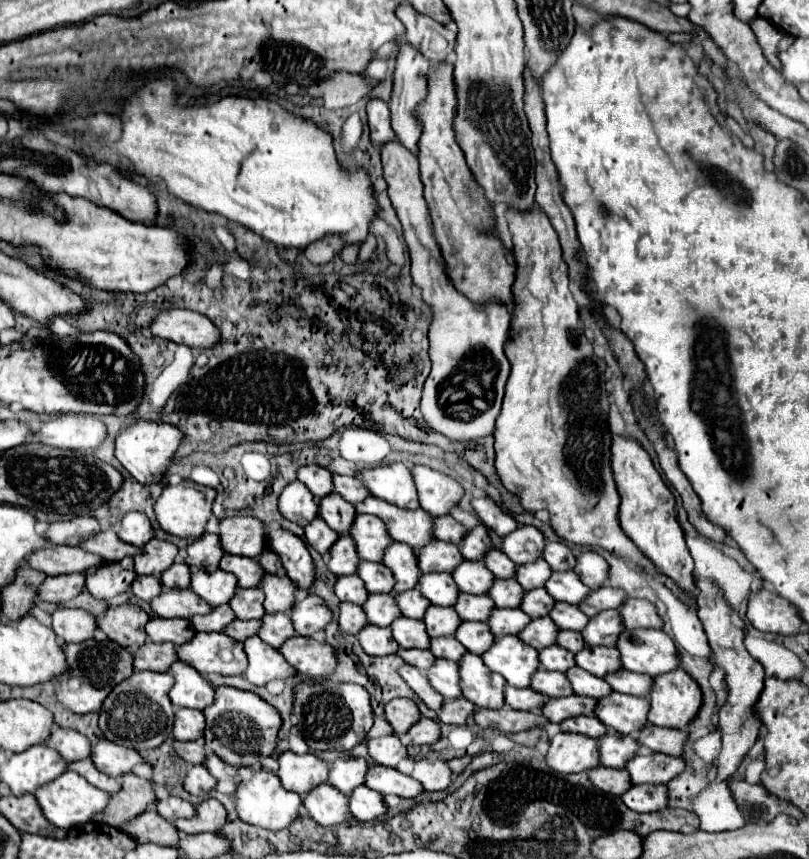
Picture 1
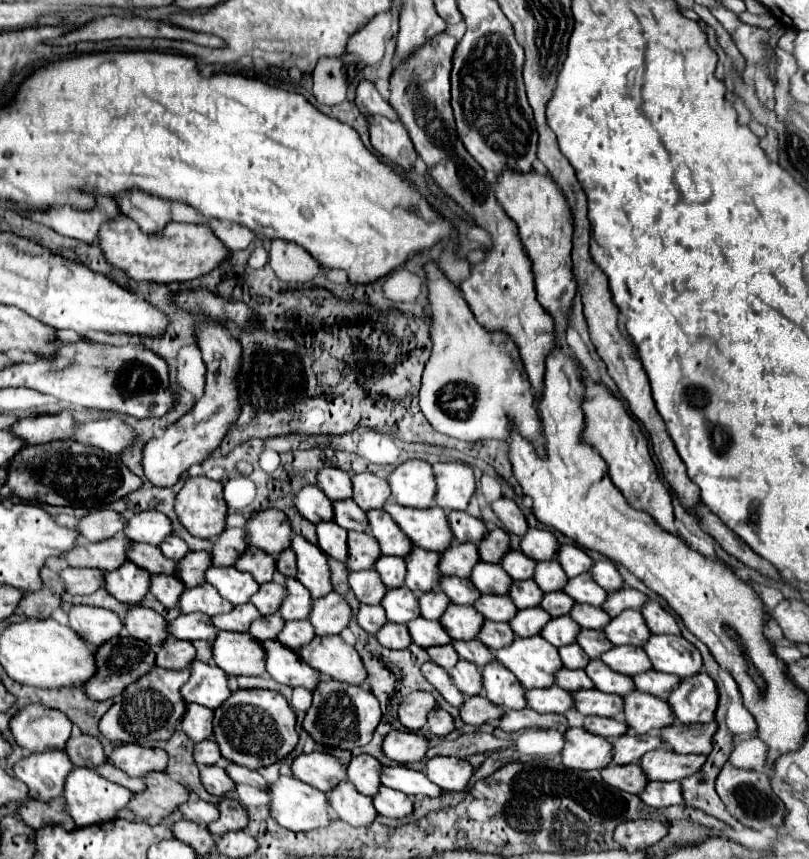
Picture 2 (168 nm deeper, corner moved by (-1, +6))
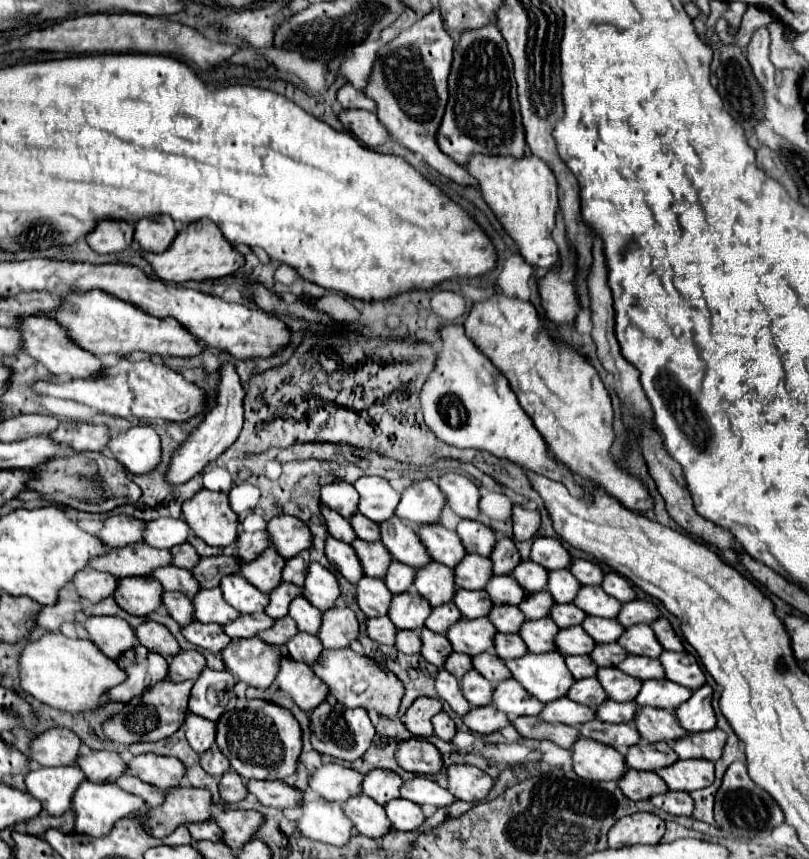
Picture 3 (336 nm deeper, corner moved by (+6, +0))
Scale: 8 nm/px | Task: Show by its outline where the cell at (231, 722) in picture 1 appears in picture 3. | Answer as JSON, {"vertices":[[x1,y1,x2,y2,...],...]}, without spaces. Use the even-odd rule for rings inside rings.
{"vertices":[[248,700,244,708,226,712,218,720,216,744,244,780,284,780,296,772,302,730,290,710,266,700]]}

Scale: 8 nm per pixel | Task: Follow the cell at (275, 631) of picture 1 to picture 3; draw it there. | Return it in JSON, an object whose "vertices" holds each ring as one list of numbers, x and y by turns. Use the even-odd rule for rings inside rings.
{"vertices":[[298,632,286,644,286,648,288,648,292,660,306,662,308,666,312,666,320,658,320,652,324,650,324,646,320,644,320,640,316,636,306,636,306,632]]}

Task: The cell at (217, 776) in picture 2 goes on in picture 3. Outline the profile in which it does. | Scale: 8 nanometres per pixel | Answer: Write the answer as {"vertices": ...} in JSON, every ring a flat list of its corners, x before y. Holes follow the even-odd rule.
{"vertices":[[226,772,220,778,220,796,224,802,228,802,228,804,240,802,246,798,246,794,248,794,246,782,236,772]]}

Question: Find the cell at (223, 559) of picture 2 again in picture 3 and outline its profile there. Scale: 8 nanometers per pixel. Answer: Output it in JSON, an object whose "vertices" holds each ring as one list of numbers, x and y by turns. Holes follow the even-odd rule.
{"vertices":[[262,530,262,532,240,532,238,536,238,558,242,562,252,562,256,560,266,548,270,548,270,538,268,538,268,532]]}

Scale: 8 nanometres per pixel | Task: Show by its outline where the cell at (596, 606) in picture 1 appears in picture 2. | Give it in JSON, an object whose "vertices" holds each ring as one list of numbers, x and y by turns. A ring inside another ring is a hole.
{"vertices":[[623,586,623,588,615,590,615,592,609,592,609,594,607,594,607,600,603,602,601,608,613,618,615,614,623,612,625,608,635,608,635,610,639,610,639,606,641,606,645,600,647,600,647,596,645,596,643,592,639,592,639,590,635,590,635,588,629,588,629,586]]}

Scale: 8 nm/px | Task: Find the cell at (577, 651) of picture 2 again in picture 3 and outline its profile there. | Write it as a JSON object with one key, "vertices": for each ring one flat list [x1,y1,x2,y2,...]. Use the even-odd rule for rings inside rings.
{"vertices":[[566,656,566,664,576,680,592,678,596,676,596,670,598,670,598,666,590,656]]}

